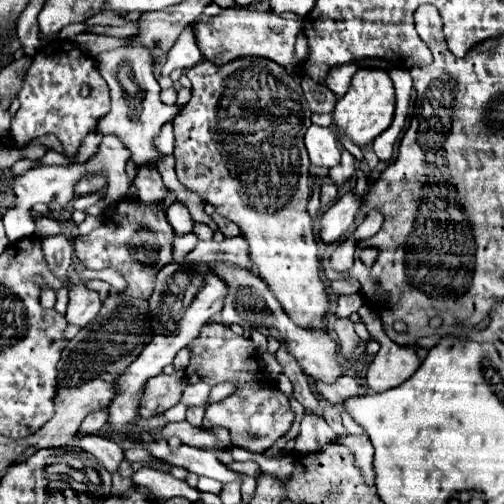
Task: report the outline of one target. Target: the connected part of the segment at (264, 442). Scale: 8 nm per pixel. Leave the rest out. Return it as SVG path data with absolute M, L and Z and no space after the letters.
M206 323L196 337L188 345L190 349L190 365L186 367L186 377L190 383L194 381L206 381L208 385L218 385L222 381L232 381L240 385L236 393L216 405L208 405L204 415L204 427L224 427L232 435L232 443L236 447L244 447L252 453L264 453L270 449L280 437L284 437L292 423L294 423L294 411L290 409L288 397L270 385L264 369L260 367L260 361L256 359L254 343L244 337L236 335L230 327L224 327L220 323Z

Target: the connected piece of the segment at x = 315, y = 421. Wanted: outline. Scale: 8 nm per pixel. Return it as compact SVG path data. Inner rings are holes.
M308 411L304 413L304 417L306 421L300 423L300 433L296 437L296 447L294 447L296 453L314 453L316 449L336 441L334 431L322 417Z

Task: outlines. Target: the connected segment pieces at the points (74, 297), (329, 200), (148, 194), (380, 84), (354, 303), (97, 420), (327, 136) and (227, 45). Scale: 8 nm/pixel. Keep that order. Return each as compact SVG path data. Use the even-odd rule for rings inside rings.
M78 283L70 287L70 301L68 301L68 311L66 311L66 321L72 325L88 325L96 313L100 311L100 297L96 291L88 289L86 285Z
M334 183L322 185L322 189L320 189L320 203L322 203L322 207L332 205L336 201L336 197L338 197L338 187Z
M140 167L132 185L138 189L138 199L144 203L156 203L162 201L168 193L168 189L162 183L160 173L154 167Z
M358 69L352 77L348 93L336 103L334 109L334 131L344 133L356 145L364 147L372 143L384 129L390 127L394 119L394 83L384 69Z
M358 293L356 295L340 295L336 301L336 315L338 317L350 317L362 305L364 305L364 299Z
M102 409L102 411L96 411L96 413L90 413L88 417L86 417L86 421L82 423L82 427L80 427L80 431L84 433L84 435L94 435L94 433L98 433L104 425L106 425L106 409Z
M312 125L306 131L304 137L308 155L312 165L324 165L324 167L334 167L340 163L340 147L334 131L330 127L318 127Z
M244 7L224 9L218 17L208 19L206 23L196 23L196 41L208 61L214 65L224 65L240 57L264 57L270 59L292 75L298 75L302 61L294 57L294 41L302 23L296 19L284 19L272 11L252 11ZM214 31L214 35L210 35Z

